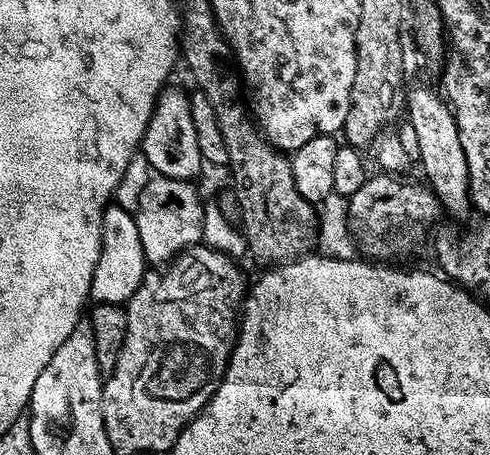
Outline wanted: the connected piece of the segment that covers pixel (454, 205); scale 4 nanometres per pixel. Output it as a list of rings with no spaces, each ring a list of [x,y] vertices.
[[[418,86],[407,93],[404,98],[404,114],[416,132],[418,145],[417,165],[422,165],[428,183],[438,203],[447,215],[462,218],[471,213],[470,185],[468,184],[468,162],[464,160],[464,148],[460,148],[460,132],[456,128],[454,113],[444,101],[441,93],[429,90],[426,86]]]

